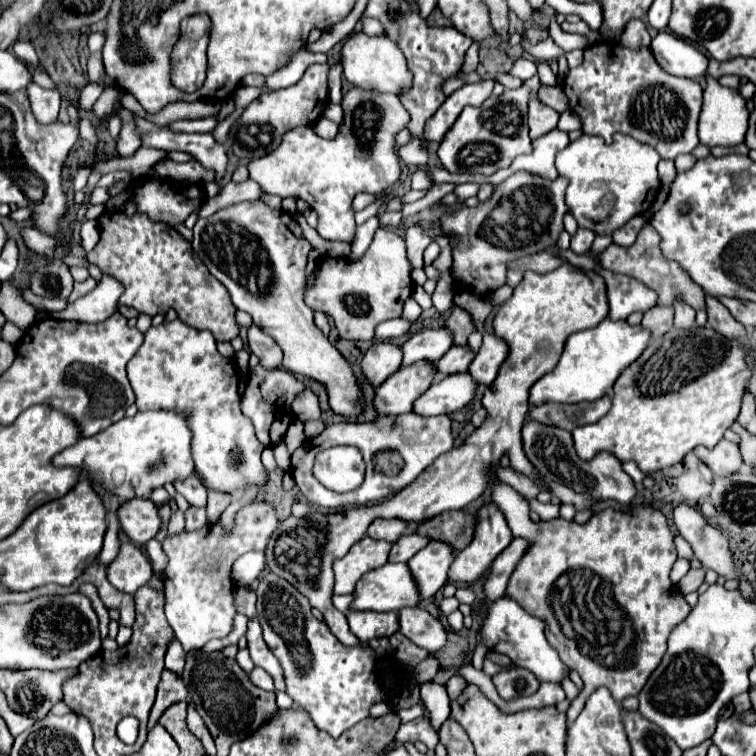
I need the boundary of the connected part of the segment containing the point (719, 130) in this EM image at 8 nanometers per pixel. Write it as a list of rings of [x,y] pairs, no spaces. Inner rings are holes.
[[[708,73],[705,74],[707,80],[706,90],[704,90],[704,104],[702,104],[702,114],[700,114],[700,126],[698,126],[698,136],[700,142],[706,144],[708,148],[714,146],[736,146],[744,142],[744,136],[748,132],[748,106],[746,100],[740,96],[738,90],[724,88],[718,84]]]

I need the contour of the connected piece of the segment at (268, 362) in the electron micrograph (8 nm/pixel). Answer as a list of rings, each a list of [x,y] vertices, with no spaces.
[[[256,324],[248,326],[248,348],[252,354],[260,358],[260,364],[264,368],[280,368],[282,364],[282,350],[276,346],[276,342],[260,330]]]

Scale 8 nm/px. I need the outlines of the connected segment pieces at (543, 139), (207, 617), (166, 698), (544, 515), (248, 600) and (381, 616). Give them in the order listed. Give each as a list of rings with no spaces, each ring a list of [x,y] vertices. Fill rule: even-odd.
[[[554,128],[552,132],[532,140],[532,148],[534,148],[532,154],[516,158],[508,168],[498,170],[492,178],[486,178],[486,182],[500,184],[516,172],[528,172],[528,174],[534,174],[534,176],[540,176],[540,178],[546,178],[546,180],[556,180],[558,172],[556,172],[556,166],[554,166],[554,158],[568,144],[570,144],[568,134]]]
[[[250,502],[236,514],[232,534],[224,534],[220,524],[206,524],[200,530],[164,540],[164,552],[168,554],[168,566],[164,570],[166,620],[186,652],[202,648],[208,640],[224,638],[230,632],[236,614],[232,606],[232,564],[244,552],[264,550],[276,526],[278,518],[270,504]]]
[[[164,670],[160,686],[158,686],[158,696],[156,696],[156,702],[154,702],[152,712],[150,712],[148,730],[152,730],[158,724],[160,716],[164,714],[166,708],[170,708],[172,704],[186,700],[186,698],[188,698],[188,690],[186,690],[184,682],[176,674],[172,674],[170,670]]]
[[[526,498],[526,500],[528,500],[528,504],[530,504],[530,510],[538,512],[538,516],[540,516],[542,520],[554,520],[554,518],[558,518],[558,508],[560,508],[560,506],[554,506],[554,504],[542,504],[542,502],[530,500],[530,498]]]
[[[236,588],[234,590],[234,606],[240,614],[244,614],[248,618],[256,616],[254,604],[256,604],[256,594],[252,590],[246,590],[246,588]]]
[[[334,596],[334,606],[348,618],[350,630],[362,640],[368,642],[372,638],[392,636],[398,630],[398,616],[394,612],[368,612],[368,610],[354,610],[352,602],[354,596]]]

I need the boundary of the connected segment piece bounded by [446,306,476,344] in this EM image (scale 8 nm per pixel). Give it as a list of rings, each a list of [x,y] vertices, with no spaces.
[[[452,306],[452,314],[446,320],[446,326],[454,334],[454,344],[466,344],[470,332],[476,330],[474,324],[472,324],[472,318],[464,310],[460,310],[458,306]]]

